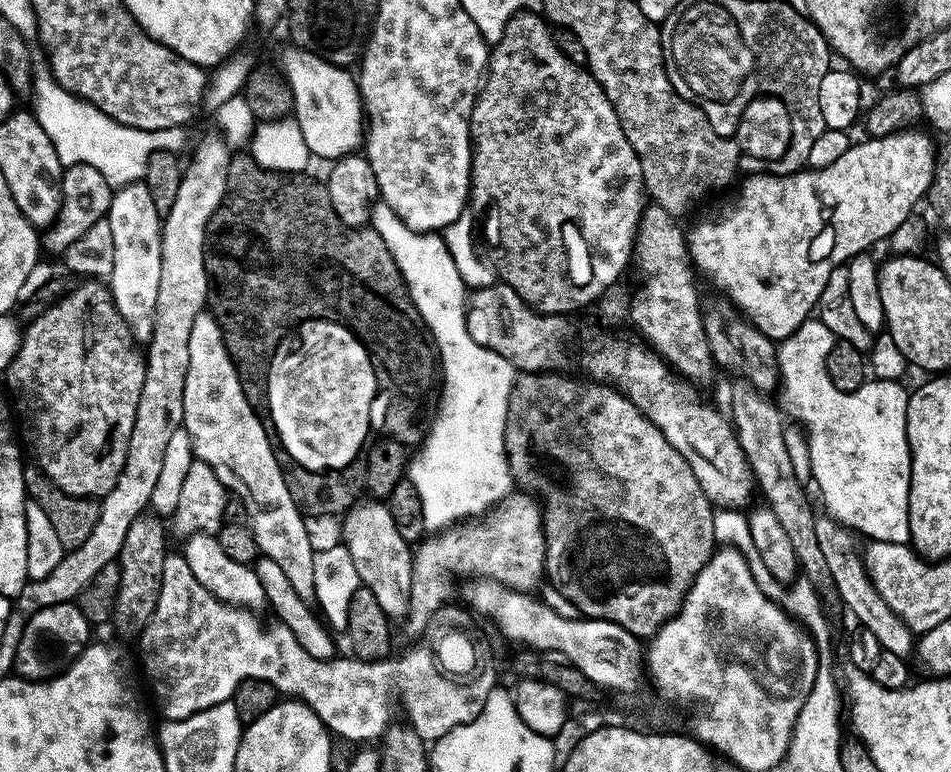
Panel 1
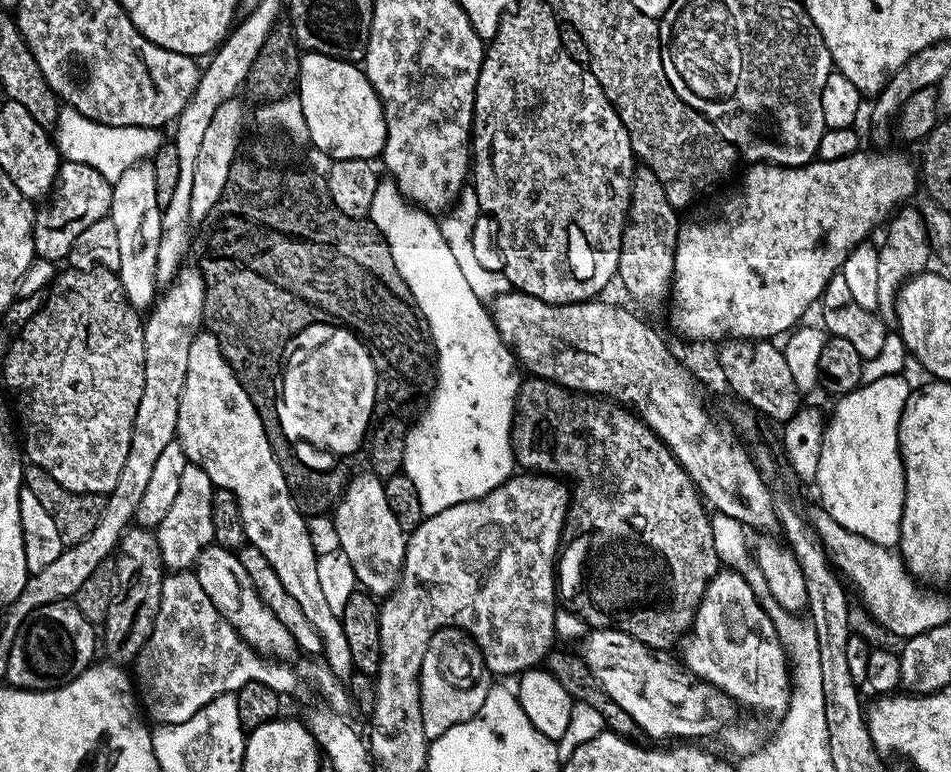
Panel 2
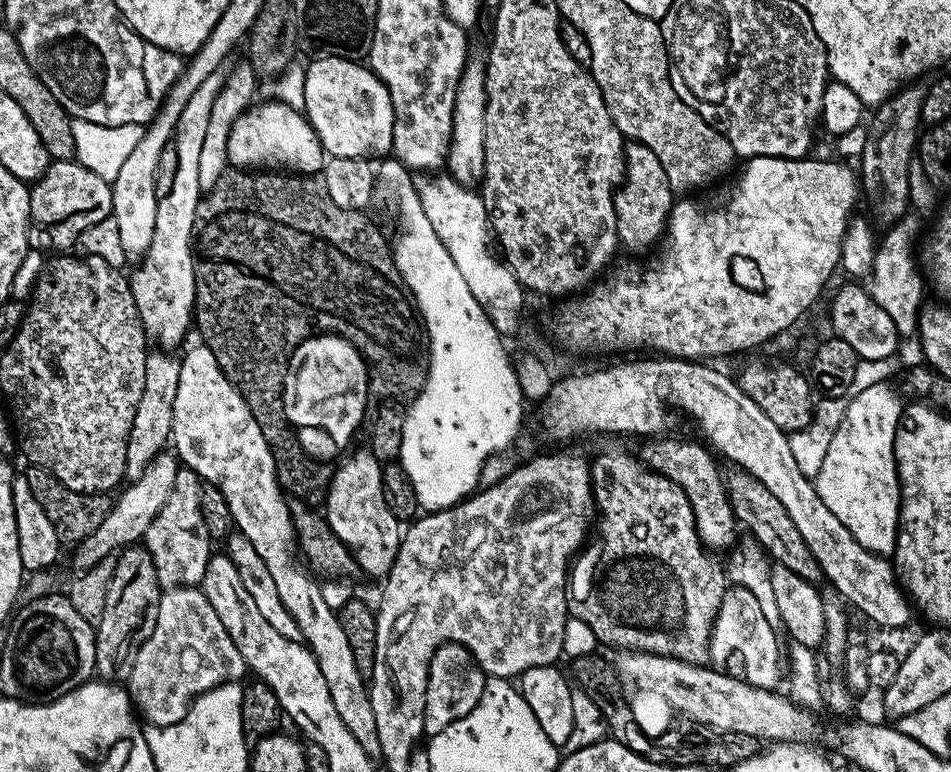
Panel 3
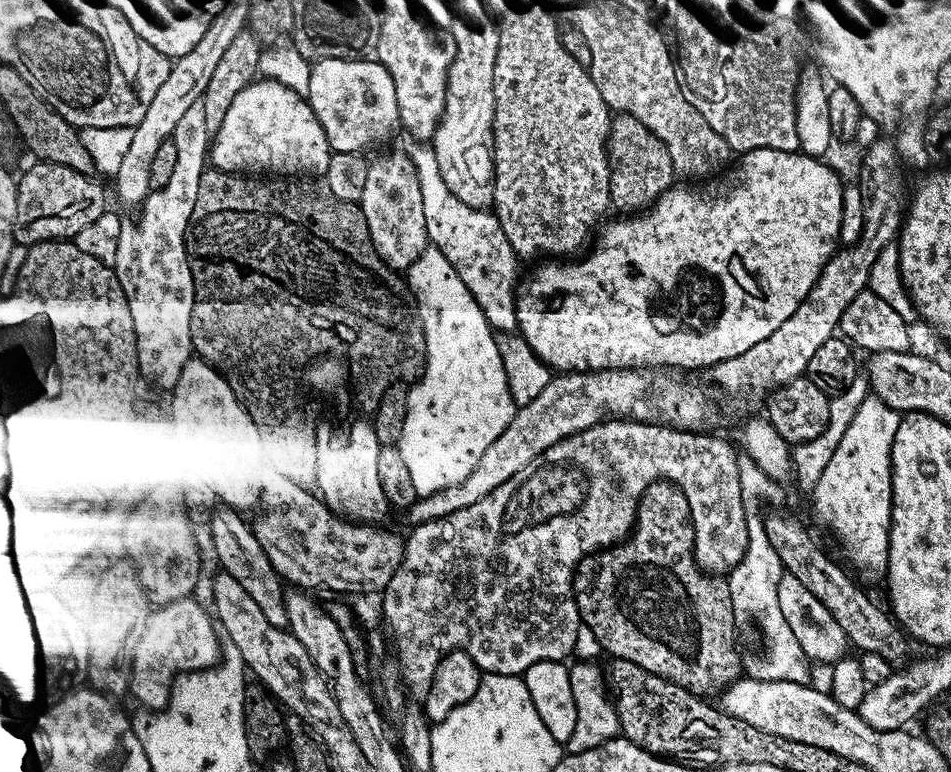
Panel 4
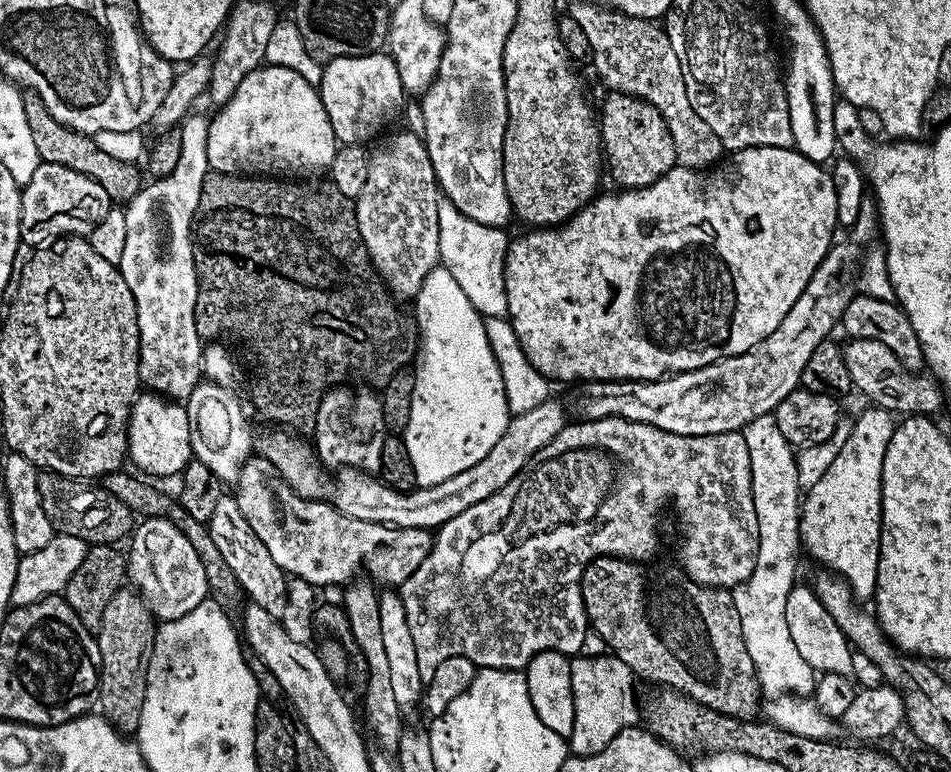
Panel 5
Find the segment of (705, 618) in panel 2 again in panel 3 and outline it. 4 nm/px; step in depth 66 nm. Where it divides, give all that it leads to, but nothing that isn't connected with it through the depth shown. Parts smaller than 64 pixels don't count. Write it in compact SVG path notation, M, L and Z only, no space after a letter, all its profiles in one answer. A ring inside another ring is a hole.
M739 586L729 587L722 598L716 620L712 623L712 637L708 643L711 663L717 669L724 670L737 656L740 659L739 671L747 684L775 689L780 680L780 664L782 668L782 648L780 652L776 631L773 624L766 622L766 614L762 614L762 606L758 606L758 598L754 598L754 594Z

